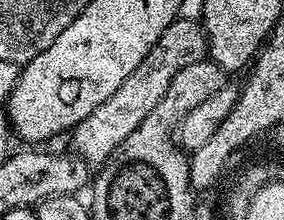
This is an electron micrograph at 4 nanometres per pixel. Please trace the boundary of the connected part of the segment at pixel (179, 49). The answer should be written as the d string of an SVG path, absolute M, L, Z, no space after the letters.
M178 17L173 23L166 25L154 49L150 49L150 53L142 57L142 65L138 65L138 69L134 69L134 73L130 73L130 77L126 77L126 81L122 81L114 94L102 101L102 105L98 105L94 113L90 113L90 117L72 128L70 138L76 146L75 154L89 165L103 165L119 149L122 141L126 141L126 137L130 137L130 133L134 133L134 129L138 129L138 125L142 125L149 113L160 105L166 89L170 89L170 81L174 81L174 73L205 58L207 49L208 37L197 20Z

